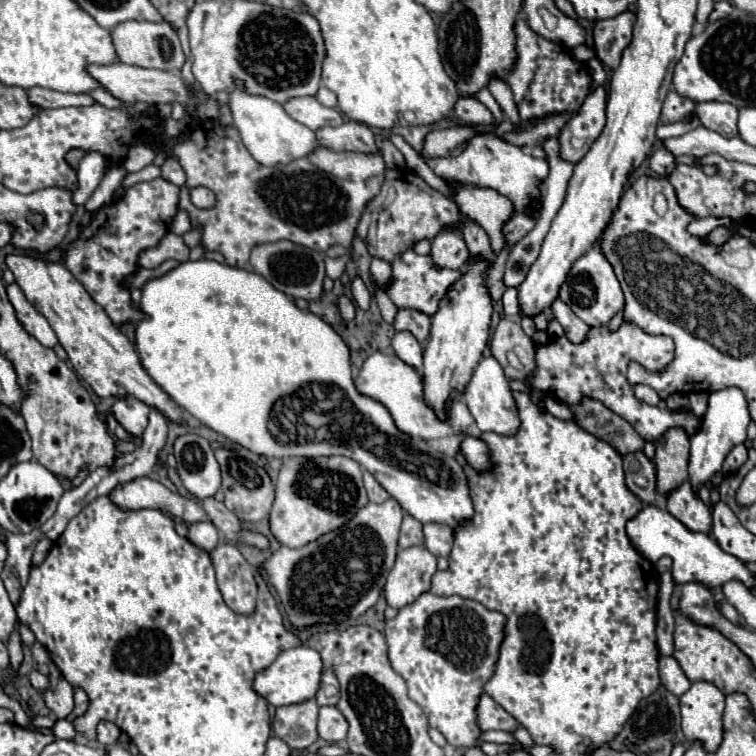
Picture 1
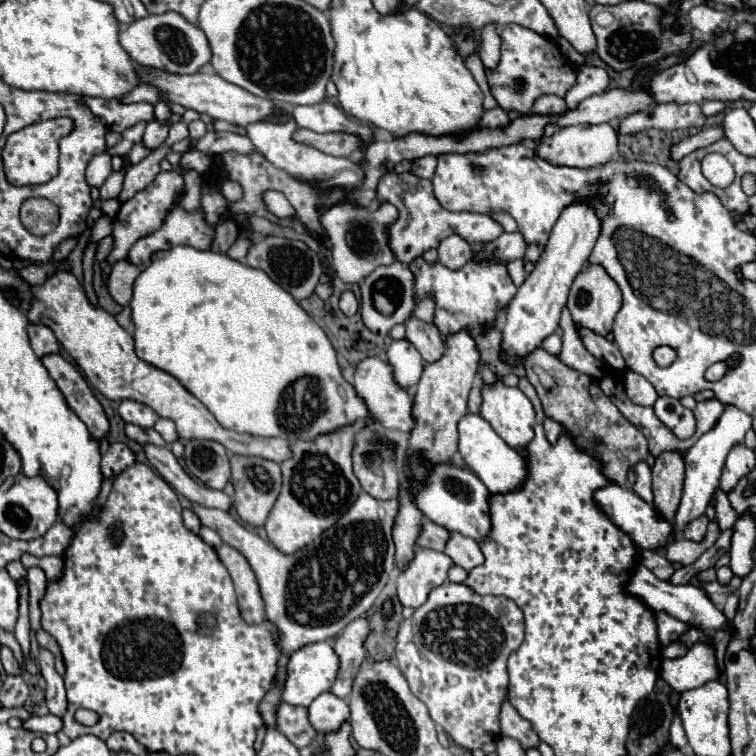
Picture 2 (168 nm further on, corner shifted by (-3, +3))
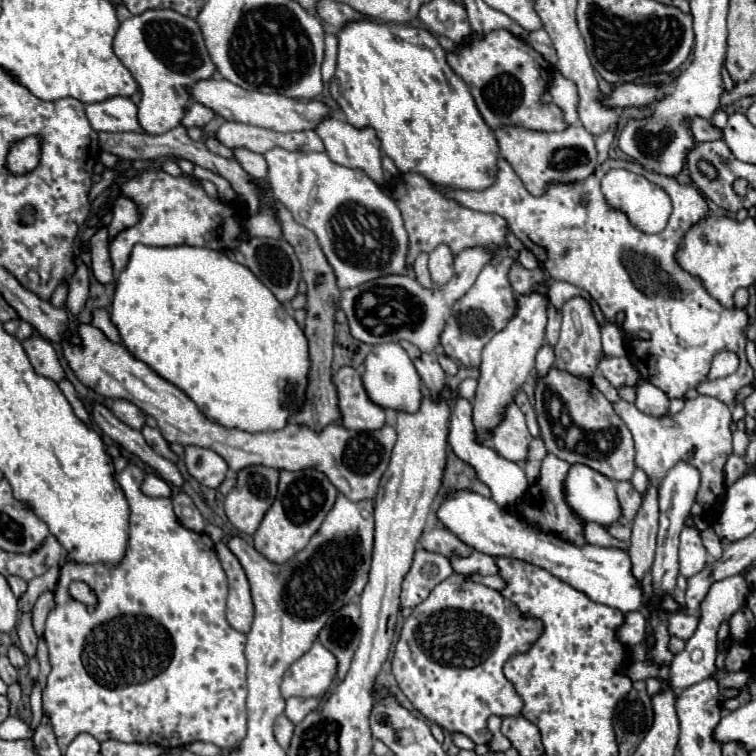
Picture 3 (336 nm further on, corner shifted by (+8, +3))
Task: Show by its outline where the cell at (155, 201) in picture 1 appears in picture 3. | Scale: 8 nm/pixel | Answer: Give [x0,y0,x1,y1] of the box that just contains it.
[110,197,138,239]

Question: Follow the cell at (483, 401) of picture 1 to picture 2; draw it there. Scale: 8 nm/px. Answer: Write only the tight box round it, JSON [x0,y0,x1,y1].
[481,377,535,449]

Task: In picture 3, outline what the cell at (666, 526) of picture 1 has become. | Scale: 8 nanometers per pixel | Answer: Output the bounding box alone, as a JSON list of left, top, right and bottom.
[564,463,620,525]

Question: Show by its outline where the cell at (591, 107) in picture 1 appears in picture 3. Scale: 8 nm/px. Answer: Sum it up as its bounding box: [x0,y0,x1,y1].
[494,125,596,197]

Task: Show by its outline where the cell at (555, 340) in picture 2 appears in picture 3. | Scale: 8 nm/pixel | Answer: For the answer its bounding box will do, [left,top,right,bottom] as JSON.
[536,345,554,377]

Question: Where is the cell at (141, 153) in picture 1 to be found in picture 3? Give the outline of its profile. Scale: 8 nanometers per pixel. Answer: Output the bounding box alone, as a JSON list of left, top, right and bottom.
[114,9,216,135]

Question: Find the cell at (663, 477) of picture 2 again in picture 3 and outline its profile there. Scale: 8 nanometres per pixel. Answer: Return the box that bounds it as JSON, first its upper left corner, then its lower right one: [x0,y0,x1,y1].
[628,485,658,583]

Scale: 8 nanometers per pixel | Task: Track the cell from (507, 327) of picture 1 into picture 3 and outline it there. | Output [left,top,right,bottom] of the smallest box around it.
[536,367,634,481]

